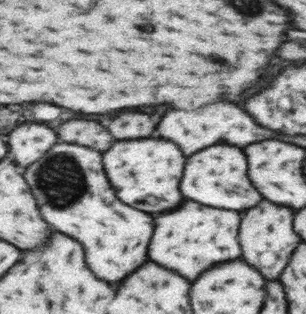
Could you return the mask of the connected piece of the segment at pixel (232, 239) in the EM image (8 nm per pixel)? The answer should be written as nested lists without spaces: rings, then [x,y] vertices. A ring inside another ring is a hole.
[[[188,201],[180,211],[160,215],[160,223],[156,223],[156,239],[152,239],[152,261],[172,271],[180,271],[180,275],[194,281],[206,269],[240,257],[240,219],[238,211],[220,211]]]

